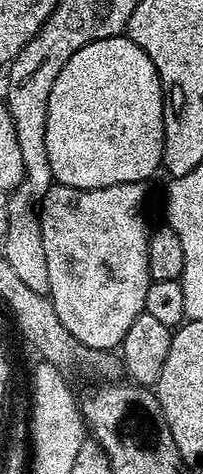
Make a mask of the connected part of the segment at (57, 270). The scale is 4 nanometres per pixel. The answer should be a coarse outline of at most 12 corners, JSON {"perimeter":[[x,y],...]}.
{"perimeter":[[142,182],[51,185],[38,203],[49,295],[114,351],[144,313]]}

